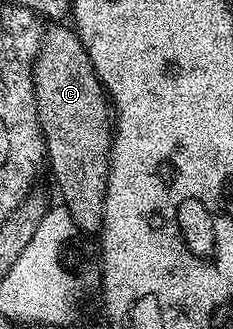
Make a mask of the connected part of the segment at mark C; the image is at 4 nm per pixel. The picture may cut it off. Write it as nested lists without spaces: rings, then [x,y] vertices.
[[[55,23],[43,34],[39,58],[35,60],[37,115],[47,144],[46,164],[59,184],[62,204],[73,215],[80,234],[98,234],[103,227],[103,208],[111,170],[113,109],[108,94],[95,73],[93,63],[78,33]]]

